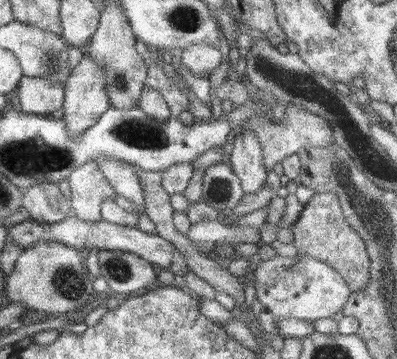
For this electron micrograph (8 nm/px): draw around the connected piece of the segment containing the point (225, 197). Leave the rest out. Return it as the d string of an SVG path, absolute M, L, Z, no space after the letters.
M226 160L205 168L201 200L208 206L220 211L232 209L244 195L240 179Z

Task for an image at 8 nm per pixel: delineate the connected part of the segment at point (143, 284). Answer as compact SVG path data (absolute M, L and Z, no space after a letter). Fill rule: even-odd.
M101 250L98 253L100 276L109 284L110 291L135 295L137 290L148 288L157 277L157 267L137 254L119 250Z

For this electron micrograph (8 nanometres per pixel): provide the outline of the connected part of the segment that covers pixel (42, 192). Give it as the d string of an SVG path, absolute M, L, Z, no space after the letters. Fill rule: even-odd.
M41 182L23 189L23 211L38 223L55 223L71 213L68 199L62 195L58 183Z

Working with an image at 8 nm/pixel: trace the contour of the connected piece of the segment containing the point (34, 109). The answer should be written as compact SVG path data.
M23 76L15 94L18 94L24 112L46 115L63 108L64 90L64 83Z

